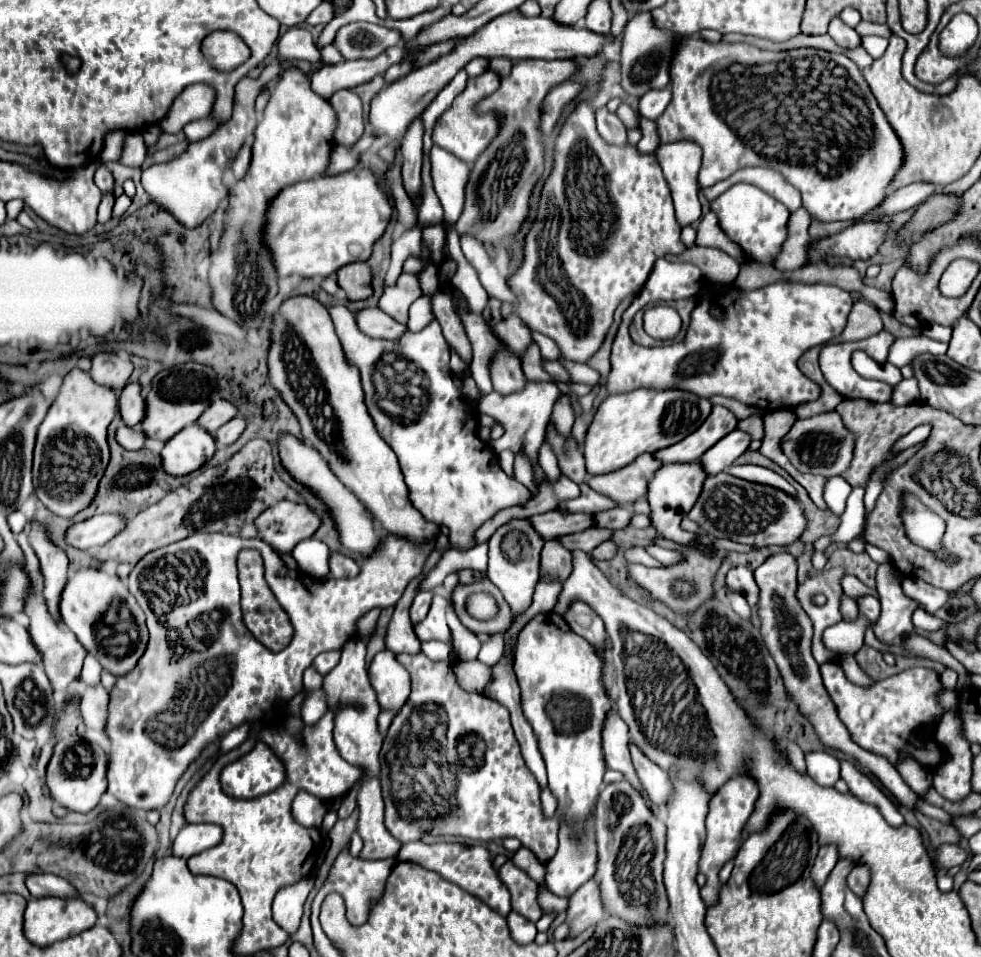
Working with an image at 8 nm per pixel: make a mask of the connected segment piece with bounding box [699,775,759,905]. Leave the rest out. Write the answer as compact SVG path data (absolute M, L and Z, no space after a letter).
M737 775L731 781L727 781L721 787L721 791L717 791L717 795L709 801L709 813L707 813L707 821L705 821L707 839L705 839L705 845L701 851L701 859L699 859L699 873L707 875L707 885L703 887L705 905L713 905L717 901L717 893L721 887L717 873L721 871L725 861L735 855L735 849L739 847L739 841L741 841L741 829L745 827L749 815L753 813L757 797L759 797L759 787L757 787L755 779L751 779L747 775Z

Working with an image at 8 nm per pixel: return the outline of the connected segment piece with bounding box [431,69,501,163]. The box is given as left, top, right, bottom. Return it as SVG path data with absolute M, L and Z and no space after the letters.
M487 69L485 73L477 75L477 77L469 77L467 79L467 87L455 97L455 101L451 103L451 107L437 119L431 139L435 145L439 145L441 149L453 153L459 159L469 163L469 155L481 155L481 151L485 151L489 147L489 143L499 135L499 125L501 125L501 117L497 117L497 113L487 113L487 115L475 115L473 113L473 103L477 103L479 99L491 95L495 89L499 87L499 75L491 69Z

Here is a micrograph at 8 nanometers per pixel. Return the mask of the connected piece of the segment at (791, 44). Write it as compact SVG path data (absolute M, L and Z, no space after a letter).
M799 33L797 37L781 43L781 51L785 49L799 49L799 47L813 47L813 49L825 49L825 51L841 51L841 47L837 47L837 43L833 43L833 39L825 33L825 35L803 35Z

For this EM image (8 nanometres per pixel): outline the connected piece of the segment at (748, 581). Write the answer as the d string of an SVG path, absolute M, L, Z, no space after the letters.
M733 567L727 573L727 589L741 593L749 605L757 603L757 583L753 579L753 571L747 567Z

